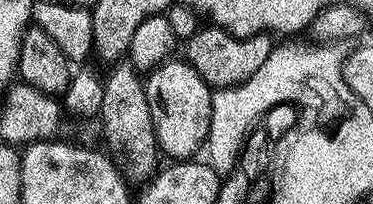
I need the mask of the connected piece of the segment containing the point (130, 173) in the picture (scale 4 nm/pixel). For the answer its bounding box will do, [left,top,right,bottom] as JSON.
[101,62,161,182]

